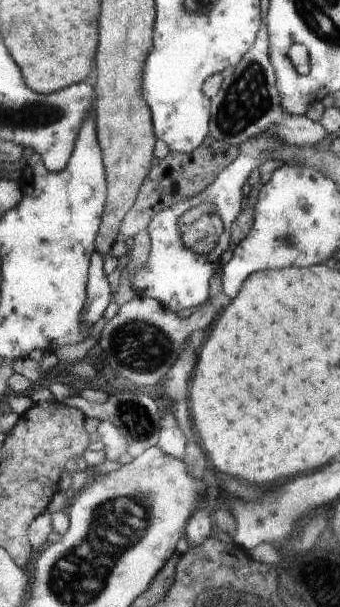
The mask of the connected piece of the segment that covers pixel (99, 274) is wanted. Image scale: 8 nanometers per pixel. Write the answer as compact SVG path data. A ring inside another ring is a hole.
M99 253L93 255L89 271L88 295L89 299L85 303L85 325L92 327L105 315L103 311L113 302L113 289L107 281L107 276L103 273L103 263L106 259Z

